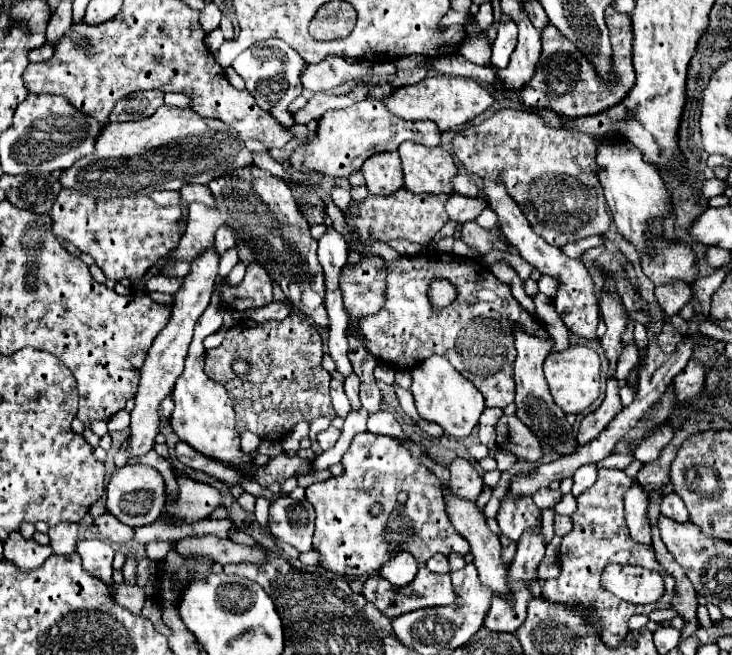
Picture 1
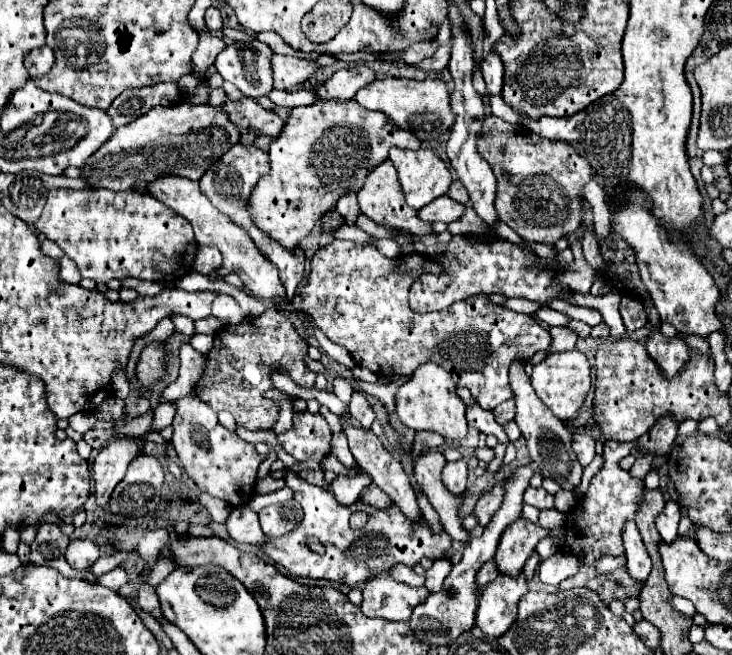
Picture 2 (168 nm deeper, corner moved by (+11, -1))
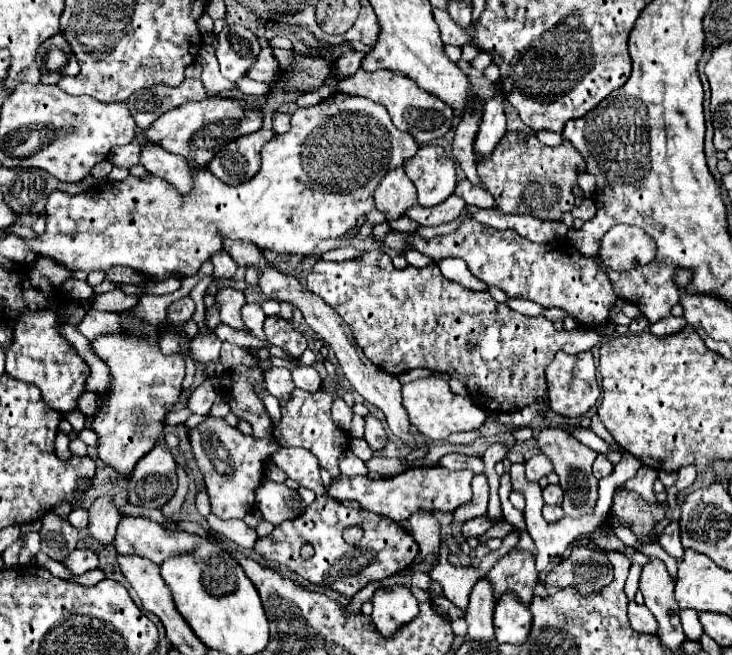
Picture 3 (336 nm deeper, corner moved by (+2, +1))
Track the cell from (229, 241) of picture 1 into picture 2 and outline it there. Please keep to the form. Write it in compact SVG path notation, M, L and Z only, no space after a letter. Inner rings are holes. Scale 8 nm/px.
M200 247L194 261L194 271L208 275L208 273L218 271L220 263L222 263L222 255L220 251L216 251L216 247Z

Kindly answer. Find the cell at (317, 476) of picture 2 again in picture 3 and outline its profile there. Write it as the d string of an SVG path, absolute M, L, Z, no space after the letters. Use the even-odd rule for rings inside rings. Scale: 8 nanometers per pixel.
M441 465L435 467L423 467L423 469L409 469L403 471L395 477L389 479L379 479L373 481L365 475L357 475L357 477L333 477L331 483L327 485L327 493L333 499L355 499L361 503L363 509L373 511L377 515L389 517L393 521L403 521L407 519L413 511L425 509L425 511L453 511L457 507L461 507L463 503L467 503L471 499L471 479L473 479L473 471L463 469L463 471L451 471L445 469Z

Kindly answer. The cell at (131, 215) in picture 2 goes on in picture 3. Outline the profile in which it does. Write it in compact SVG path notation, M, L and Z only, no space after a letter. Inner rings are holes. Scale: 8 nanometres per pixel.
M335 93L333 97L327 97L325 101L321 101L319 105L313 105L313 107L299 107L293 115L291 115L291 129L283 135L275 135L261 151L263 155L263 163L261 163L261 169L259 173L249 181L249 183L243 183L243 185L237 185L237 187L231 187L231 185L223 185L217 177L211 175L209 169L203 169L203 167L197 167L197 165L191 165L193 173L195 173L195 187L193 187L193 193L187 193L187 195L181 195L175 191L173 185L169 185L167 181L151 175L147 179L137 179L133 175L129 175L125 181L105 181L103 185L97 185L95 189L87 191L87 193L79 193L79 195L69 195L69 193L63 193L63 191L53 191L49 195L49 201L47 201L47 229L45 233L37 239L37 241L27 241L27 245L37 251L39 255L47 255L59 263L63 263L67 269L71 271L85 271L85 273L91 273L91 271L103 271L107 273L111 267L115 265L123 265L123 267L133 267L145 275L149 275L149 279L153 281L163 281L163 279L169 279L173 277L175 273L181 273L183 277L189 277L189 275L197 275L199 267L217 251L221 251L223 247L223 237L229 237L229 239L243 239L243 241L251 241L255 243L259 249L265 249L265 251L273 251L273 253L281 253L281 255L307 255L313 251L313 247L323 241L323 239L331 239L331 237L343 237L359 217L363 217L367 211L373 209L373 191L375 187L379 185L379 181L383 179L385 171L391 169L391 167L399 167L403 165L405 159L413 157L417 153L419 145L417 141L413 139L413 135L409 133L403 133L401 129L397 129L387 113L387 109L371 99L365 99L365 97L353 97L353 95L345 95L345 93Z

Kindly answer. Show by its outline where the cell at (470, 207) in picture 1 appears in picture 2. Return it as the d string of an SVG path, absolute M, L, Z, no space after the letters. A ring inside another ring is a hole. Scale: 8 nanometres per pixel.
M438 197L434 199L432 203L428 203L426 207L422 207L418 211L418 219L422 221L428 221L428 223L434 223L434 221L442 221L442 223L452 223L456 219L462 217L464 213L464 205L462 203L456 203L452 201L450 197Z

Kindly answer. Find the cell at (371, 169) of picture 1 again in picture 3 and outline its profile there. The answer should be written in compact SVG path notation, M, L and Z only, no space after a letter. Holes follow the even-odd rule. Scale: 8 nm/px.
M403 167L389 169L385 177L381 179L381 185L377 185L375 195L375 209L379 209L387 221L395 221L407 213L413 205L417 205L417 193L415 185L403 171Z

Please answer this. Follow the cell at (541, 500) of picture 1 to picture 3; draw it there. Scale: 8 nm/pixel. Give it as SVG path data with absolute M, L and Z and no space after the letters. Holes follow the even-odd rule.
M547 485L547 487L543 489L543 501L545 501L547 505L561 505L561 501L563 501L563 491L561 491L561 487L559 487L559 485Z

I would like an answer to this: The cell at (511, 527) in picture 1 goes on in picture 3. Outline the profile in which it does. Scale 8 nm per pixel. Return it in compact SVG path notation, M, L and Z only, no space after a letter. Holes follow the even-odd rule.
M523 549L509 551L495 563L495 567L487 575L487 579L495 587L495 599L511 589L521 597L525 605L529 605L533 599L537 577L539 573L535 569L535 555Z

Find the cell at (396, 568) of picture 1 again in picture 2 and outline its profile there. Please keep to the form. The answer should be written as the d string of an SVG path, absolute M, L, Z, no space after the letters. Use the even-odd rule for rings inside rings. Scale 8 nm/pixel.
M404 565L392 567L392 577L394 577L396 581L402 581L402 583L410 585L410 587L420 587L420 585L424 585L424 577L416 575L410 567L404 567Z

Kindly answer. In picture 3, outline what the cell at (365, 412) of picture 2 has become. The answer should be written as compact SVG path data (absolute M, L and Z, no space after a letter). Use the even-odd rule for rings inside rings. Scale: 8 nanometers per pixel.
M371 413L365 417L365 441L375 451L383 449L385 447L385 441L387 441L387 433L385 433L381 421L375 415L371 415Z

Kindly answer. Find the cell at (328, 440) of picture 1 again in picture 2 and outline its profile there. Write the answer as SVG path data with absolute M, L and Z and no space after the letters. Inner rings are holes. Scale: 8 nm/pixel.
M302 411L294 415L288 431L278 435L280 447L296 461L322 461L330 453L332 431L320 413Z

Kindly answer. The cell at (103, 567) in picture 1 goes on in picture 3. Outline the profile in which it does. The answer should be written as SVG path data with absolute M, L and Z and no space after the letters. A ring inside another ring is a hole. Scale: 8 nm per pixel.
M79 547L63 563L71 569L71 573L83 575L83 573L87 573L91 569L97 569L97 565L99 565L99 553L93 551L93 549L87 549L87 547Z

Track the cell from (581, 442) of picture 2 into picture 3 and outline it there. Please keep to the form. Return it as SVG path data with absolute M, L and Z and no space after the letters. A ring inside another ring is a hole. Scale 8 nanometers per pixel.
M599 453L597 459L595 459L595 463L593 463L593 475L597 479L601 479L601 477L607 477L611 471L613 471L613 465L609 463L609 459L605 455Z

